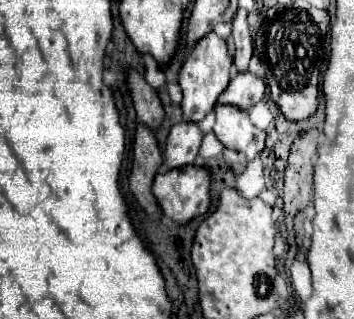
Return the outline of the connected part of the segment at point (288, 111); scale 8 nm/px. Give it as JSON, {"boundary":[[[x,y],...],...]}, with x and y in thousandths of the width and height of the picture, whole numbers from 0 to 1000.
{"boundary":[[[901,219],[867,245],[867,270],[788,270],[766,232],[749,232],[749,251],[766,282],[766,307],[794,339],[811,376],[862,376],[895,345],[901,301]]]}

